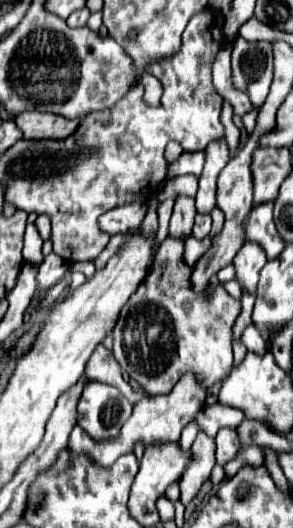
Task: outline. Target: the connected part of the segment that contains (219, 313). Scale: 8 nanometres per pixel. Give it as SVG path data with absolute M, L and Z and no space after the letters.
M165 238L145 284L139 286L119 314L119 324L113 332L113 356L147 394L171 392L185 372L199 374L211 386L231 370L231 326L239 316L241 304L239 300L229 300L221 284L213 286L209 282L203 292L195 292L191 272L191 266L183 260L183 242Z

